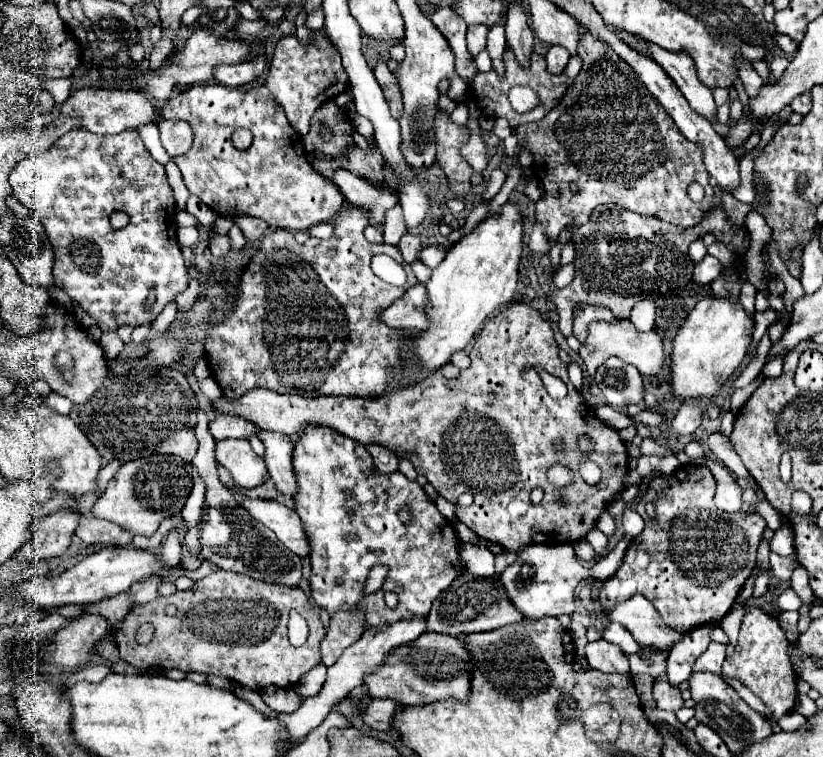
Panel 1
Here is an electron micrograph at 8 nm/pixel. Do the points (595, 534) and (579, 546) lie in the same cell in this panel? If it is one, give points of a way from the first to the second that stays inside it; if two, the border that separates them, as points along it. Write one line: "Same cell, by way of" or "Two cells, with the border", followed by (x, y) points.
Two cells, with the border (585, 538), (586, 541), (588, 541), (588, 543), (590, 543), (590, 545), (592, 545), (592, 547), (594, 548), (594, 551), (597, 553), (598, 558)

